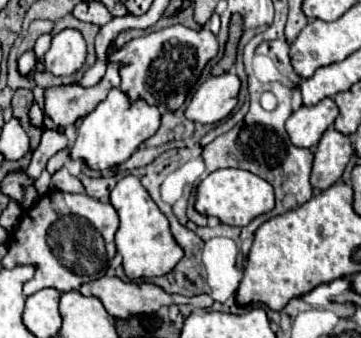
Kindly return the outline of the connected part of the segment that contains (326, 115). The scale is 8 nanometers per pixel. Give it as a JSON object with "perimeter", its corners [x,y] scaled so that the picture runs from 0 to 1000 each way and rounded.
{"perimeter":[[[906,287],[878,311],[861,311],[861,317],[839,311],[828,328],[817,328],[795,352],[789,382],[817,435],[873,441],[889,399],[922,370],[934,340],[939,340],[939,322],[928,299]]]}

